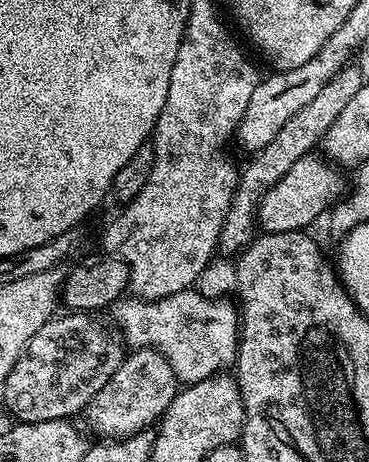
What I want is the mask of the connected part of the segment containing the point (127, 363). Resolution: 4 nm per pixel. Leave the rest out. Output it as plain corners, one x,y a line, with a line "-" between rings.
140,347
124,358
117,373
113,373
93,401
89,401
85,408
87,423
99,434
96,436
107,441
136,435
158,424
165,409
169,409
169,401
173,401
176,390
177,380
169,361
153,347

